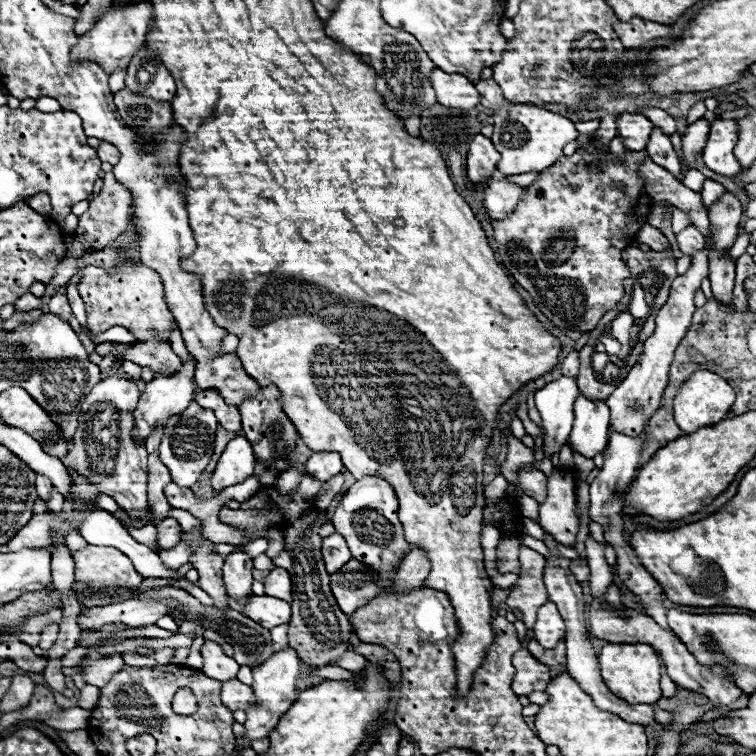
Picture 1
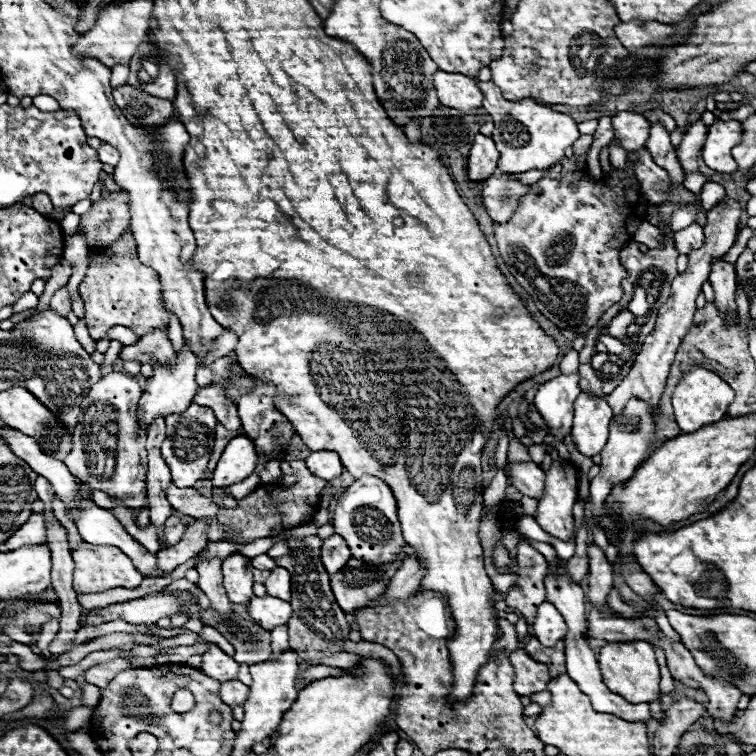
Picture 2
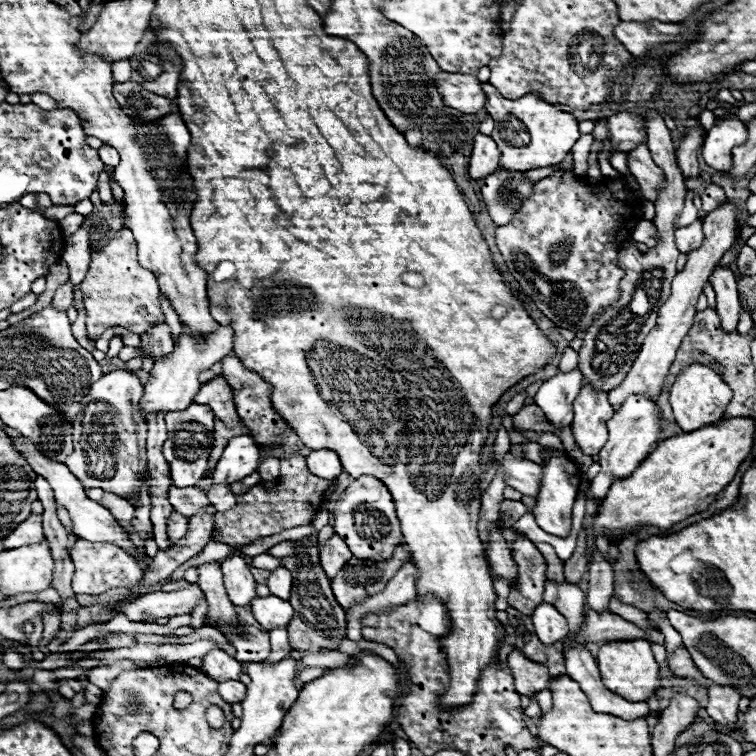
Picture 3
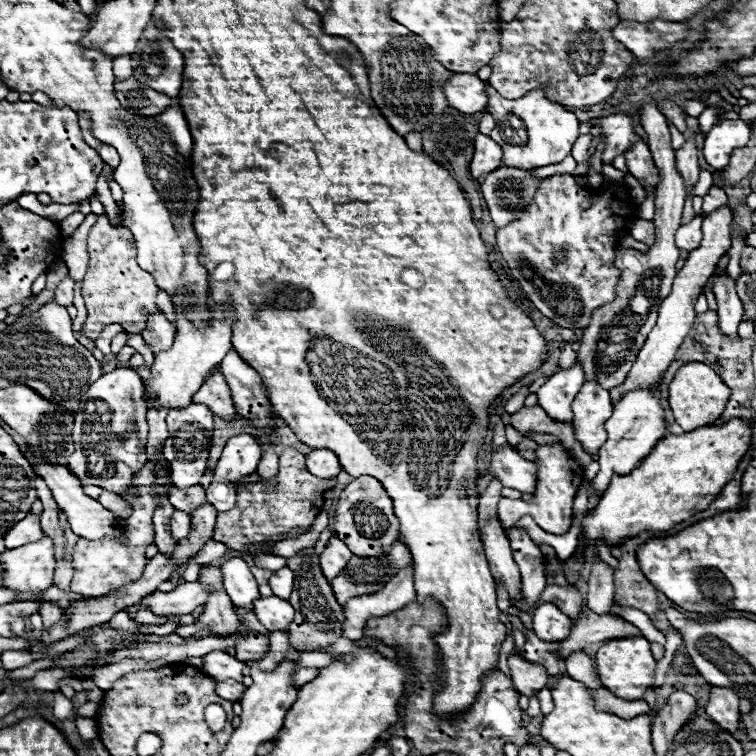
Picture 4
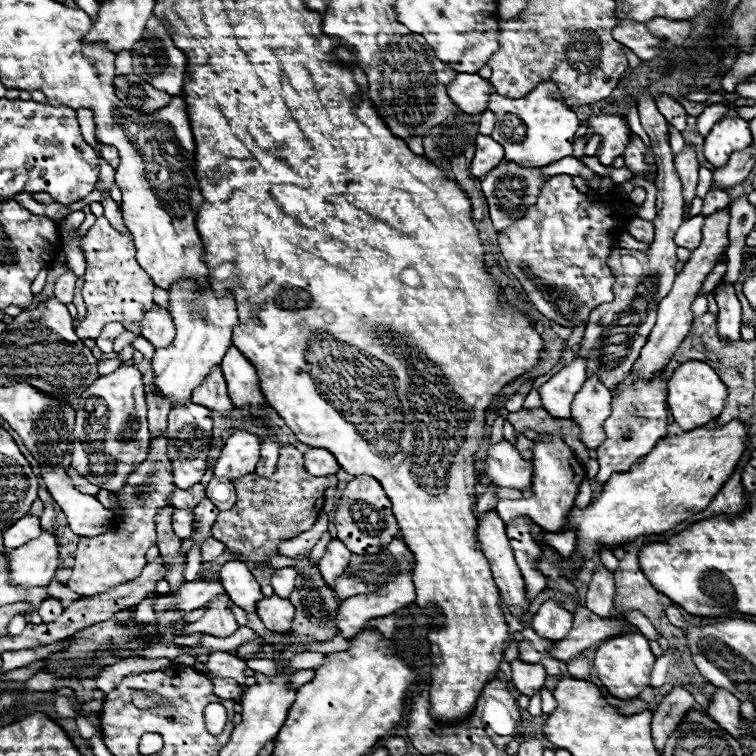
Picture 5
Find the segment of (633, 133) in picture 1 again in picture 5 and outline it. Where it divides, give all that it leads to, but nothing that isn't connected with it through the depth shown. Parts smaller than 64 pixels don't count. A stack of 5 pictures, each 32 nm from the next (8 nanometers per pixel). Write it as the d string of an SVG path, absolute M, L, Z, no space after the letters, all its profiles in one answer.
M622 114L590 116L586 120L586 126L590 130L594 130L598 136L602 136L602 142L598 148L598 158L604 166L610 166L616 156L622 156L628 142L632 140L632 130L628 126L626 116L622 116Z

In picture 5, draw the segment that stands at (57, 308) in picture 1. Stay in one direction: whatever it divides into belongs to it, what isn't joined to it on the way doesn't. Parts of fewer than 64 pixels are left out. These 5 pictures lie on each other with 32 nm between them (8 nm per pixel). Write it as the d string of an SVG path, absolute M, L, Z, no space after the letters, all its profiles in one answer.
M68 270L64 276L60 276L60 280L54 285L54 296L64 302L64 304L72 303L75 294L76 276Z

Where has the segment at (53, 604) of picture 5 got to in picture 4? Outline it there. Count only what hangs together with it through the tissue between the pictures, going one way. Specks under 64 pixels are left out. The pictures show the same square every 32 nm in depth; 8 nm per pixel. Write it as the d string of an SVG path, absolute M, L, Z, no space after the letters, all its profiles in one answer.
M42 602L40 616L44 620L44 630L48 630L48 626L56 626L56 620L60 620L62 608L58 604L54 604L54 602Z

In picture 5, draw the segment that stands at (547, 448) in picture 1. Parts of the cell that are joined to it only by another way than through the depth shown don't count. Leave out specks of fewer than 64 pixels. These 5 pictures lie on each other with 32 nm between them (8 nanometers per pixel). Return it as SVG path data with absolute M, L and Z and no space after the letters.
M576 356L566 368L556 372L546 384L540 386L538 394L542 400L542 408L550 412L554 418L572 418L570 414L572 398L586 378L584 362L586 360L582 356Z

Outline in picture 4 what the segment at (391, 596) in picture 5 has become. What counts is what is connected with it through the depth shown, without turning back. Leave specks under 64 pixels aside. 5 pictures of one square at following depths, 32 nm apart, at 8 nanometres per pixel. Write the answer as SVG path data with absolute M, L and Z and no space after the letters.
M408 566L400 570L396 576L392 576L380 592L352 598L344 606L344 636L352 641L362 638L364 622L370 616L390 614L414 600L414 568Z

